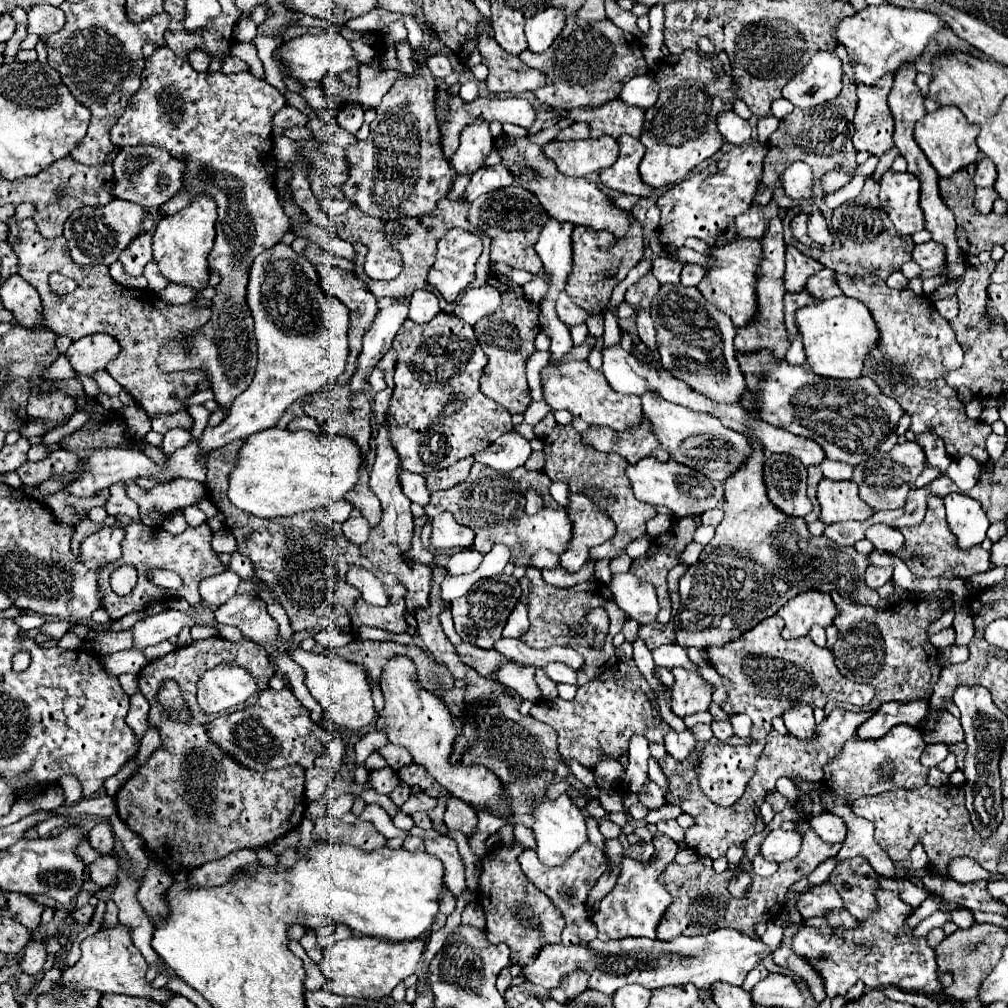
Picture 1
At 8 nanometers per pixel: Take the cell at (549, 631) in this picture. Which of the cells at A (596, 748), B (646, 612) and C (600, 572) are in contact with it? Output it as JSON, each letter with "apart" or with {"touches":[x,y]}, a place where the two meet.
{"A":{"touches":[587,681]},"B":{"touches":[616,603]},"C":{"touches":[600,582]}}

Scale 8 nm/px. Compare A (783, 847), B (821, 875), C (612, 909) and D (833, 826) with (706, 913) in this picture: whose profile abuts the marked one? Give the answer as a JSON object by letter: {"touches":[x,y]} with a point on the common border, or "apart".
{"A":{"touches":[797,853]},"B":{"touches":[820,864]},"C":{"touches":[668,893]},"D":{"touches":[823,839]}}

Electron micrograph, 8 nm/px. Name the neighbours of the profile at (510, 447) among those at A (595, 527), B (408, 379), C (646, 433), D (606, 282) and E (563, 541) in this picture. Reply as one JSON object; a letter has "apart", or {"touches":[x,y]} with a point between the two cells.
{"A":"apart","B":{"touches":[492,442]},"C":"apart","D":"apart","E":{"touches":[495,469]}}

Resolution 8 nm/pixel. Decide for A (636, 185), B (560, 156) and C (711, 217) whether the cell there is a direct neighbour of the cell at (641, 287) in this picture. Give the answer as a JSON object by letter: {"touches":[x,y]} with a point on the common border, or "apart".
{"A":"apart","B":"apart","C":"apart"}

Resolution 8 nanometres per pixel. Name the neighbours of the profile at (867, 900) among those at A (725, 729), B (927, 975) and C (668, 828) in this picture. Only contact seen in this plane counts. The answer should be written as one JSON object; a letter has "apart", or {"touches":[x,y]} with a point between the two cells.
{"A":"apart","B":{"touches":[877,907]},"C":"apart"}

